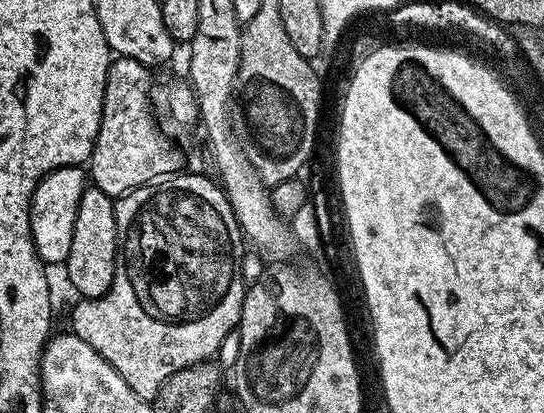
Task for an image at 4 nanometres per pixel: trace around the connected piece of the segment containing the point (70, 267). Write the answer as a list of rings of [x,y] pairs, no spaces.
[[[88,189],[82,194],[82,204],[76,213],[76,229],[72,231],[72,249],[64,264],[70,283],[79,296],[95,299],[112,285],[114,266],[118,260],[118,230],[114,216],[115,200],[97,189]]]

